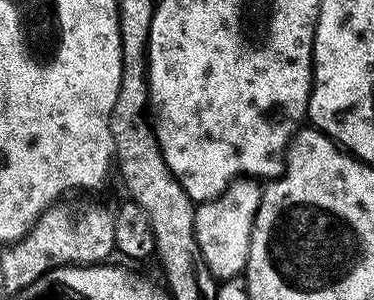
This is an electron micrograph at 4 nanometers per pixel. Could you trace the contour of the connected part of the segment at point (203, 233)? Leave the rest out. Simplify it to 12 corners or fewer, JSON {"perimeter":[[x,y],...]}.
{"perimeter":[[235,181],[194,209],[201,263],[245,273],[263,185]]}

